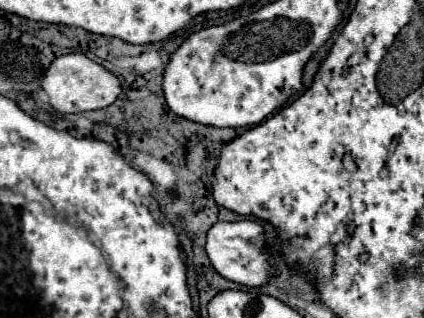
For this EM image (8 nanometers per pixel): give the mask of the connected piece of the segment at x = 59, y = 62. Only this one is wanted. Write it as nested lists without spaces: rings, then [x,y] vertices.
[[[65,54],[55,58],[45,72],[41,88],[47,94],[49,104],[61,114],[77,114],[77,112],[107,108],[121,94],[119,80],[101,64],[89,60],[85,54]]]

